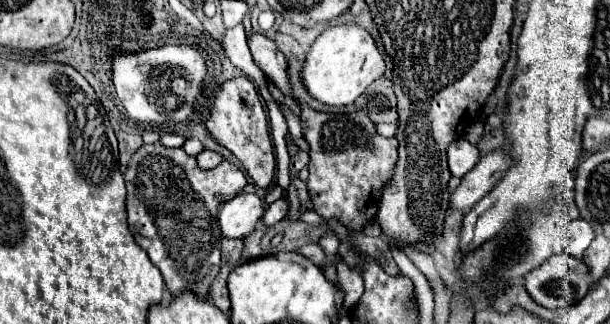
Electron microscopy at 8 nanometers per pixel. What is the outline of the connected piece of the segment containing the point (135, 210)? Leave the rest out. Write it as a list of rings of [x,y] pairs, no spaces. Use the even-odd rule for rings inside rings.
[[[154,143],[142,145],[132,155],[124,179],[128,187],[128,227],[132,235],[136,235],[134,239],[138,241],[138,245],[148,253],[150,261],[160,269],[170,295],[176,297],[182,291],[192,291],[198,297],[210,297],[210,287],[222,263],[222,231],[218,225],[218,209],[226,201],[242,193],[244,185],[248,183],[246,175],[230,161],[204,171],[198,167],[196,157],[188,155],[184,149],[170,149]],[[156,157],[172,163],[174,175],[170,175],[168,179],[156,175],[154,181],[150,161]],[[144,167],[150,169],[150,175],[148,171],[144,173]]]

